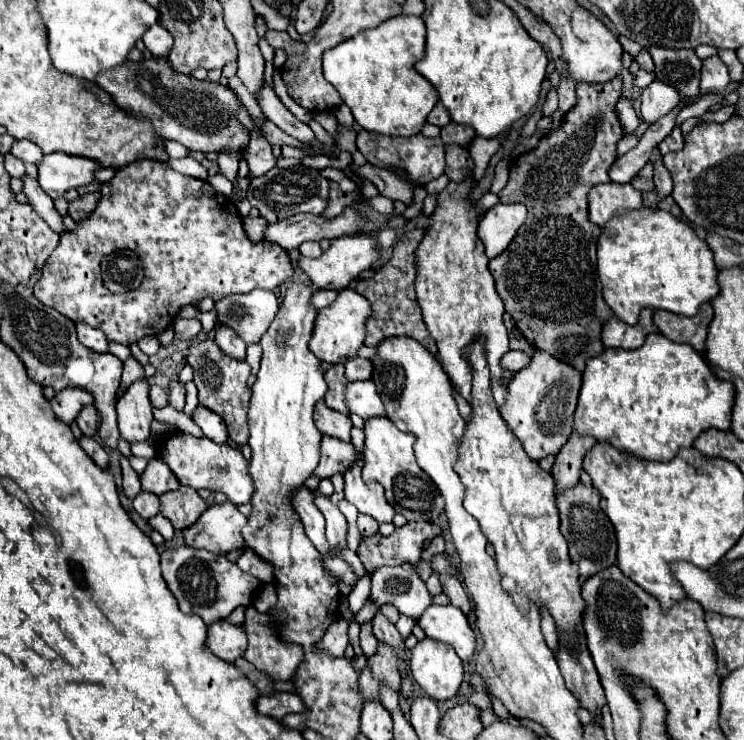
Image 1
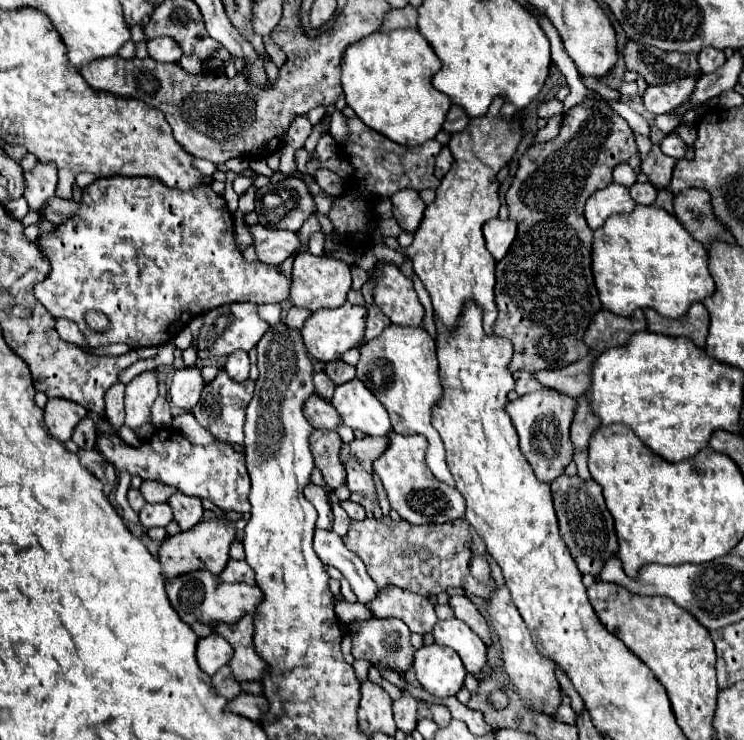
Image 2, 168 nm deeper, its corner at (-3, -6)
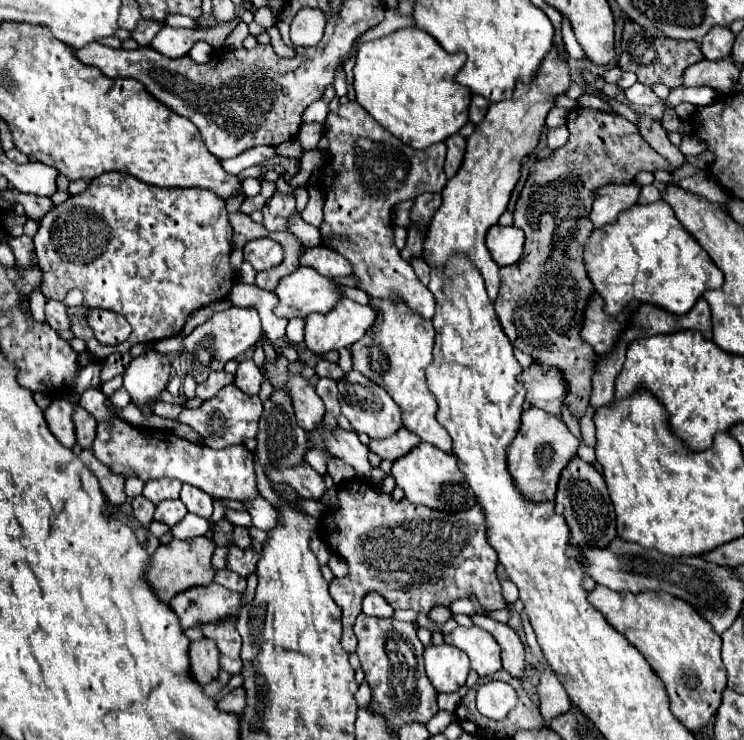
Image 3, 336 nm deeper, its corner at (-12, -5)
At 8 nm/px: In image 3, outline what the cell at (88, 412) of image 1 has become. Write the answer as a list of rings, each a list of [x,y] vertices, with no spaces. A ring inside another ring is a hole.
[[[78,408],[74,414],[74,426],[76,426],[76,440],[82,448],[92,448],[92,442],[96,438],[96,420],[92,414],[88,414],[84,408]]]

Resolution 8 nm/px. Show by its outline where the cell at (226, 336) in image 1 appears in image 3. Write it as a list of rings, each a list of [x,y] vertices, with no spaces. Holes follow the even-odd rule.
[[[244,360],[238,364],[238,372],[234,378],[234,384],[244,392],[244,394],[258,394],[260,384],[262,384],[262,372],[254,364],[254,360]]]

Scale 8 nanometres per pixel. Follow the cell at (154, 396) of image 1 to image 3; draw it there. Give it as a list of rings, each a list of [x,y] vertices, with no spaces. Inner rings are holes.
[[[156,402],[156,404],[152,406],[152,412],[154,412],[156,416],[162,416],[162,418],[172,418],[172,420],[176,420],[176,418],[178,418],[180,410],[182,410],[182,406],[168,404],[168,402]]]

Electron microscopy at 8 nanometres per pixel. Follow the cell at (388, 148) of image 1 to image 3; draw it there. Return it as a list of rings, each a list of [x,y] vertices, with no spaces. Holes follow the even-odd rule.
[[[358,102],[340,104],[336,114],[326,118],[326,136],[330,140],[328,162],[322,168],[322,190],[324,190],[324,222],[320,226],[322,244],[340,252],[354,266],[354,274],[360,280],[360,288],[372,298],[384,298],[392,302],[404,302],[412,312],[430,320],[436,310],[432,292],[418,280],[412,266],[402,260],[400,250],[392,240],[392,216],[390,208],[404,200],[414,200],[424,192],[440,192],[446,186],[444,176],[444,156],[446,144],[438,142],[426,150],[414,150],[384,130]]]

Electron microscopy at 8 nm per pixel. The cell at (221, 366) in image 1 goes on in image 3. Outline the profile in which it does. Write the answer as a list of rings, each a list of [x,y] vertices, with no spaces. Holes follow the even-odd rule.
[[[224,386],[214,398],[206,400],[202,406],[188,410],[184,408],[178,416],[178,422],[192,426],[210,448],[226,448],[232,444],[242,444],[246,438],[256,438],[258,420],[262,414],[262,402],[258,396],[246,396],[238,386]]]

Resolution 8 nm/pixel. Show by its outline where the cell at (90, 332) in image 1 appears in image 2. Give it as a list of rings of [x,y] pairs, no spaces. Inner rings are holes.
[[[59,317],[59,319],[55,319],[55,321],[57,321],[57,323],[55,323],[55,331],[59,331],[59,337],[63,337],[65,341],[75,343],[75,345],[79,345],[79,347],[85,345],[83,333],[77,329],[75,323],[71,323],[71,321],[63,319],[63,317]]]

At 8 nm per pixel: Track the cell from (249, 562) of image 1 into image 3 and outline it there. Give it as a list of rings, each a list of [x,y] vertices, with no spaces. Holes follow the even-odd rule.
[[[222,568],[216,572],[216,578],[214,578],[216,584],[222,584],[224,588],[228,590],[236,590],[236,592],[244,592],[246,590],[246,578],[228,570],[228,568]]]

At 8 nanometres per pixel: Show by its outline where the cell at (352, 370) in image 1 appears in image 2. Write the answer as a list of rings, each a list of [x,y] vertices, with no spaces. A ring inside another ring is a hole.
[[[337,359],[337,361],[325,363],[325,373],[331,377],[331,381],[335,385],[341,385],[341,383],[347,383],[355,377],[355,367],[351,367],[351,365]]]

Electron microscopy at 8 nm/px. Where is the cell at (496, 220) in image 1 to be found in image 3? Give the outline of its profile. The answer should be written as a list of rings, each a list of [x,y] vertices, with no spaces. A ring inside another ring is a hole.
[[[494,224],[486,234],[486,246],[498,266],[510,266],[522,254],[524,232],[516,226]]]

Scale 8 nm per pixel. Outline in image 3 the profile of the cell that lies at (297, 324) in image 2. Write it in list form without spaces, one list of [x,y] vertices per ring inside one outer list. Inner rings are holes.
[[[292,318],[286,328],[286,338],[290,342],[302,342],[304,340],[304,318]]]

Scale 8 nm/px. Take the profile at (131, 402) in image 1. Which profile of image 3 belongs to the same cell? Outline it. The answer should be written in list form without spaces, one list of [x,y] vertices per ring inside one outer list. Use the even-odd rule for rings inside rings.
[[[146,352],[136,356],[124,372],[124,388],[132,402],[150,406],[152,398],[158,398],[170,380],[170,364],[158,352]]]

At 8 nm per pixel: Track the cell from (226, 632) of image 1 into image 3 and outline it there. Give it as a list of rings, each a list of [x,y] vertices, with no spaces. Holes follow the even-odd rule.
[[[210,638],[192,642],[190,662],[192,662],[192,674],[202,686],[216,680],[220,672],[220,650],[216,642]]]

